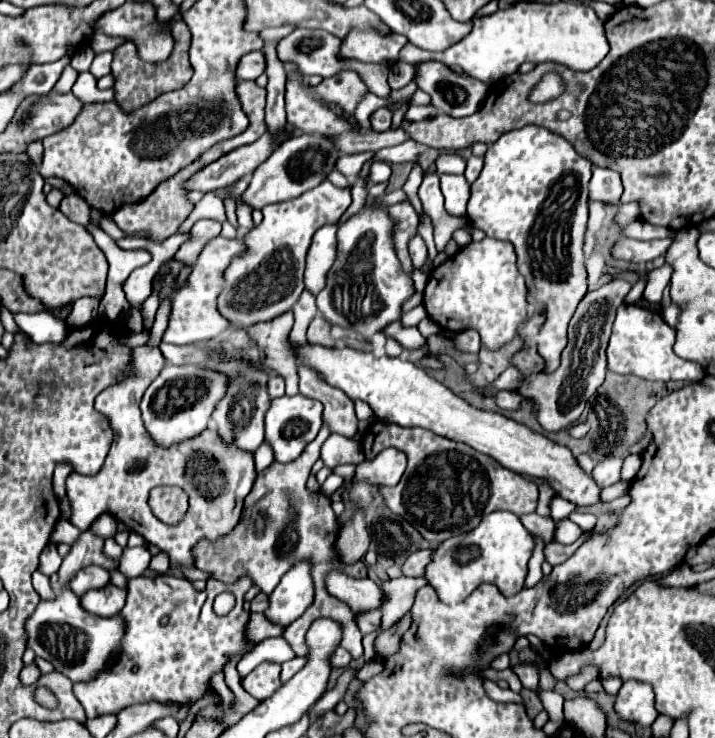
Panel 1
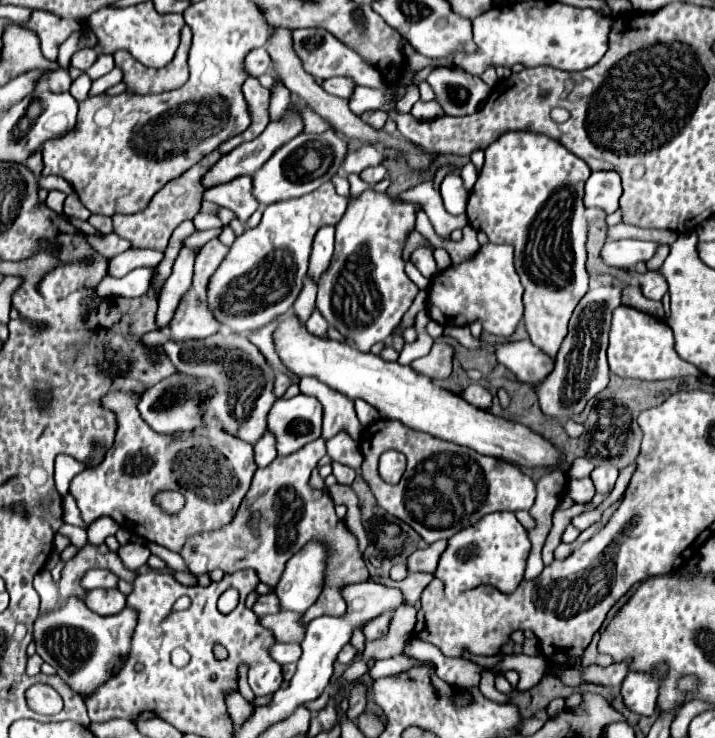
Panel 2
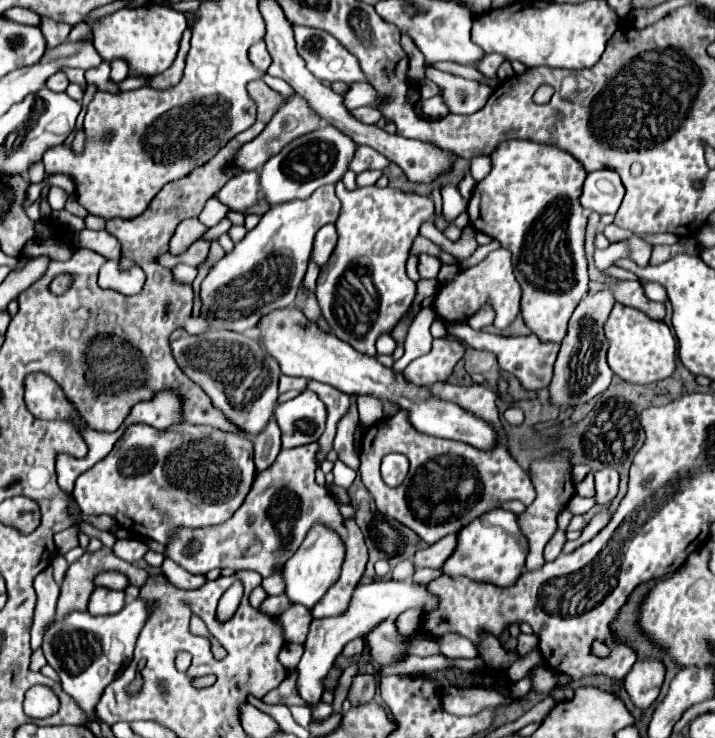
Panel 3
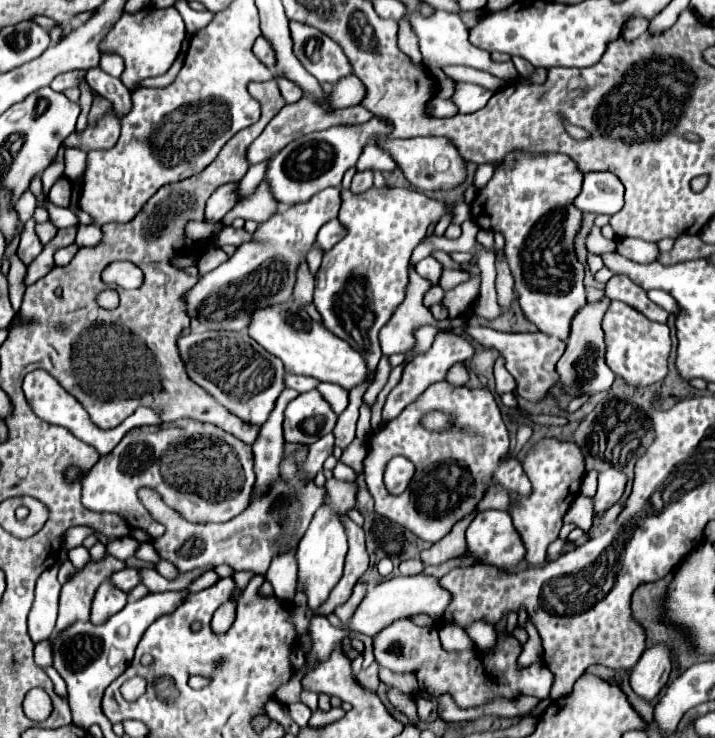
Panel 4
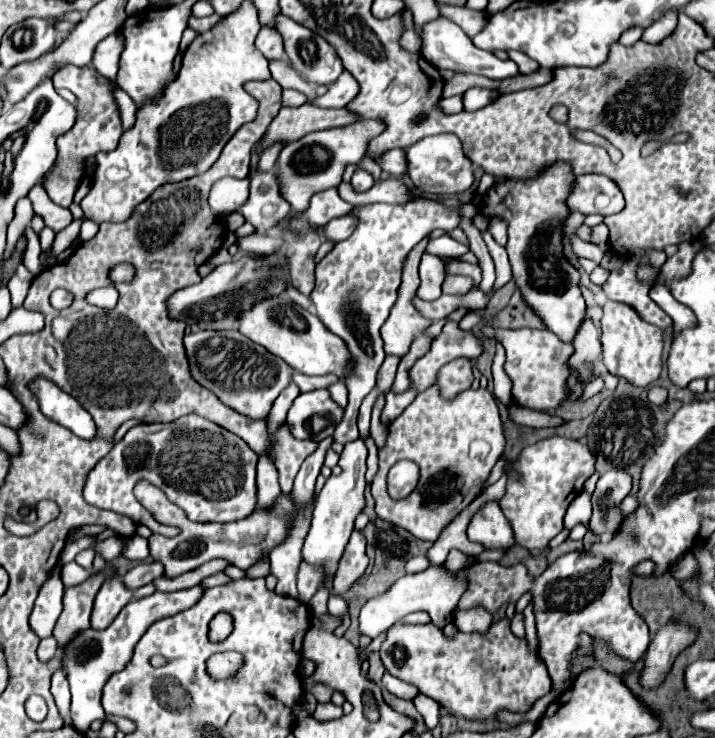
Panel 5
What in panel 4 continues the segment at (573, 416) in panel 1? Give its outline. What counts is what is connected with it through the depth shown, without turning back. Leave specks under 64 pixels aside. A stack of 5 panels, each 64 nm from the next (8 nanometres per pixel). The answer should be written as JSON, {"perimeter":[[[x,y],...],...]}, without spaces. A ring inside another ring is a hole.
{"perimeter":[[[602,298],[598,304],[586,304],[574,318],[572,322],[572,332],[570,338],[566,342],[566,352],[558,362],[558,374],[560,374],[560,384],[566,388],[566,392],[570,392],[574,398],[582,396],[582,394],[590,394],[590,392],[602,392],[608,390],[614,384],[614,372],[606,366],[604,362],[604,352],[606,352],[606,344],[604,344],[604,332],[602,332],[602,316],[608,308],[610,300]]]}

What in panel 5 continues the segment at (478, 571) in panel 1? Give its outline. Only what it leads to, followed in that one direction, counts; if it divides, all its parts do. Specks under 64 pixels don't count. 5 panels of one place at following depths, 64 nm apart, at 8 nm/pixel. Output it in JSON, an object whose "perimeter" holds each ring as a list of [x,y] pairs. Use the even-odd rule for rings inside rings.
{"perimeter":[[[490,500],[486,502],[470,520],[468,524],[468,536],[474,542],[484,544],[488,550],[490,548],[512,548],[516,546],[512,528],[508,520],[504,518],[498,502]]]}

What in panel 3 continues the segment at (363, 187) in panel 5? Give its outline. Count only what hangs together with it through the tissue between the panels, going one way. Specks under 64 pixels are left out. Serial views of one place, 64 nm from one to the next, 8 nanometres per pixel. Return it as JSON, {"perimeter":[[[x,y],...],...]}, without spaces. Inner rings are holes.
{"perimeter":[[[366,170],[366,172],[362,172],[362,174],[356,176],[356,184],[358,184],[358,188],[362,188],[362,186],[372,186],[372,184],[376,184],[376,180],[378,180],[380,176],[382,176],[380,170]]]}

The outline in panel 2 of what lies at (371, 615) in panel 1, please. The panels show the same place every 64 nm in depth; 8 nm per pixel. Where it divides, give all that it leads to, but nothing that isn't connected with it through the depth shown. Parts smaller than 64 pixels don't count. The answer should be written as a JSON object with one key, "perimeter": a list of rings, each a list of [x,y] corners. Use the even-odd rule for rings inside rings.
{"perimeter":[[[382,614],[382,616],[378,616],[378,620],[372,620],[370,624],[366,624],[366,628],[362,628],[366,640],[372,642],[372,640],[378,640],[378,638],[386,636],[386,634],[388,634],[390,618],[392,618],[390,614]]]}

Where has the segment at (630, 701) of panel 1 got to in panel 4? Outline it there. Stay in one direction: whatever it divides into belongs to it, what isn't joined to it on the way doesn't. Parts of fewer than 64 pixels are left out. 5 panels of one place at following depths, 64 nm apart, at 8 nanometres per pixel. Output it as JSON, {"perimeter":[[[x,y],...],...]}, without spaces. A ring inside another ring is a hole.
{"perimeter":[[[654,644],[642,654],[638,664],[632,668],[630,686],[640,698],[652,700],[668,682],[671,670],[670,648],[664,644]]]}

